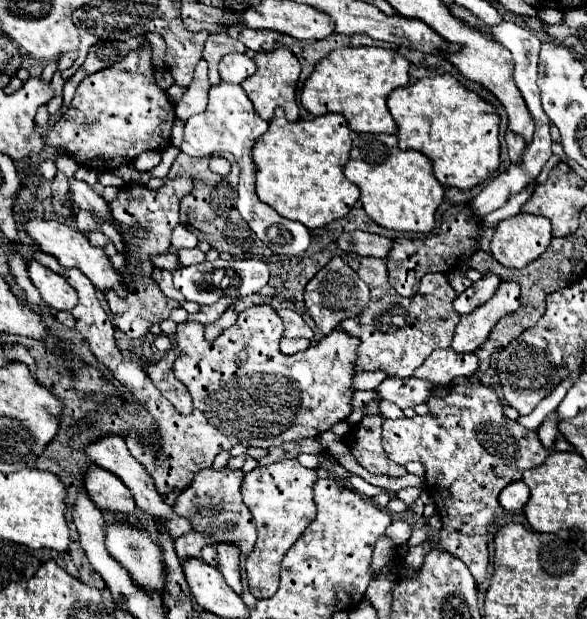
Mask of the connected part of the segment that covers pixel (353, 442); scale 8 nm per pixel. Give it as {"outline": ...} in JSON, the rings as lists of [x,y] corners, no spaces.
{"outline":[[[365,416],[343,440],[349,448],[353,448],[357,462],[371,474],[385,474],[393,478],[405,476],[407,470],[389,460],[381,446],[381,424],[381,416]]]}

